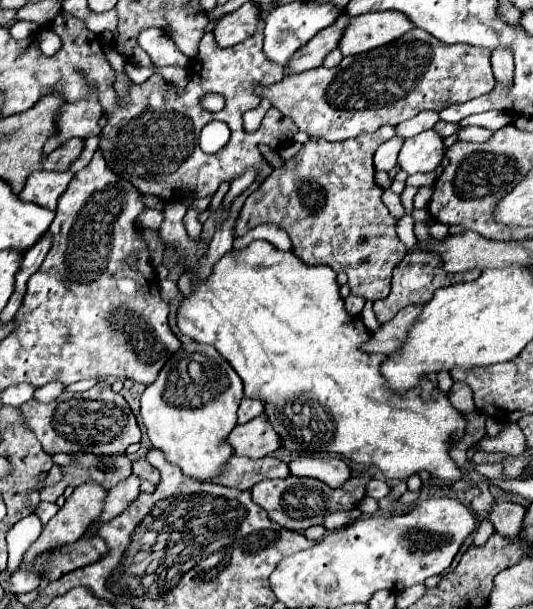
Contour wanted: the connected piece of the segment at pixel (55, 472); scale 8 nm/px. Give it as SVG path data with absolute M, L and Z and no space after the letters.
M54 464L53 467L50 469L47 477L45 478L45 481L43 481L43 483L37 489L41 490L45 487L55 485L62 479L62 476L63 472L60 466Z

